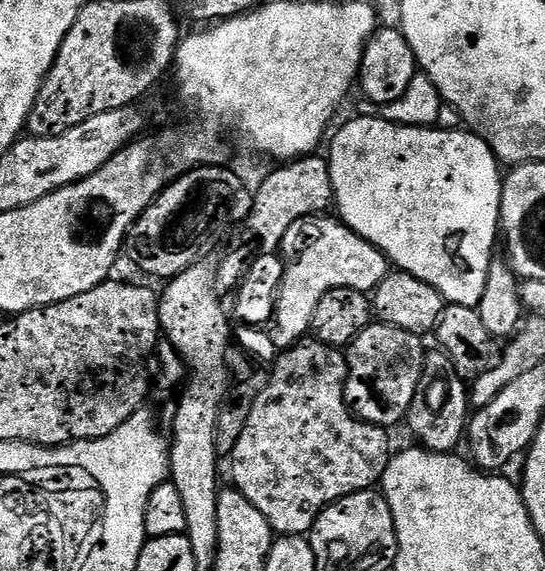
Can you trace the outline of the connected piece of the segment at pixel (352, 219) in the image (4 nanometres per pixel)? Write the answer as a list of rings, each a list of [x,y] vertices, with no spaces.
[[[355,115],[352,121],[347,121],[339,130],[334,130],[335,138],[331,141],[331,153],[329,152],[329,164],[331,167],[331,182],[335,199],[334,208],[339,208],[337,212],[338,220],[348,225],[354,233],[361,235],[373,247],[377,247],[386,255],[388,262],[396,270],[413,275],[425,283],[429,283],[442,296],[444,302],[453,305],[464,305],[470,309],[476,308],[485,295],[485,279],[489,279],[489,263],[495,249],[495,237],[500,236],[501,222],[499,220],[499,208],[503,198],[503,177],[500,162],[495,156],[495,152],[488,147],[487,142],[474,131],[458,129],[440,129],[438,127],[420,127],[418,125],[400,125],[397,122],[383,120],[380,116],[360,116]]]

